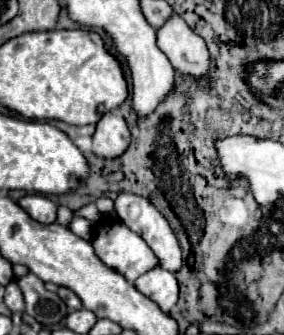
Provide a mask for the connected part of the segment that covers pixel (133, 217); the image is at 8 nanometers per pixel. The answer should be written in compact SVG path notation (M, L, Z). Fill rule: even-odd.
M120 193L114 209L120 221L124 221L134 233L140 233L140 237L148 243L158 259L158 267L172 273L182 269L182 253L176 235L170 229L168 221L146 197Z

